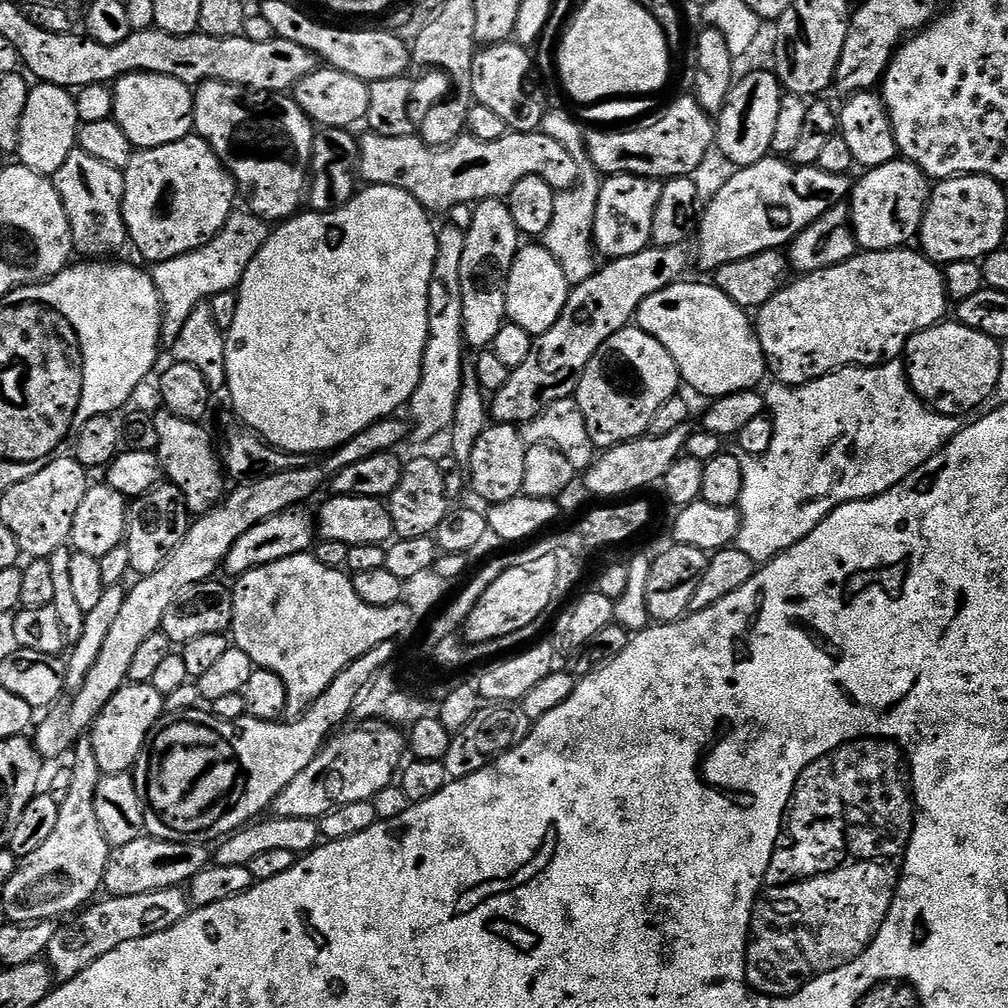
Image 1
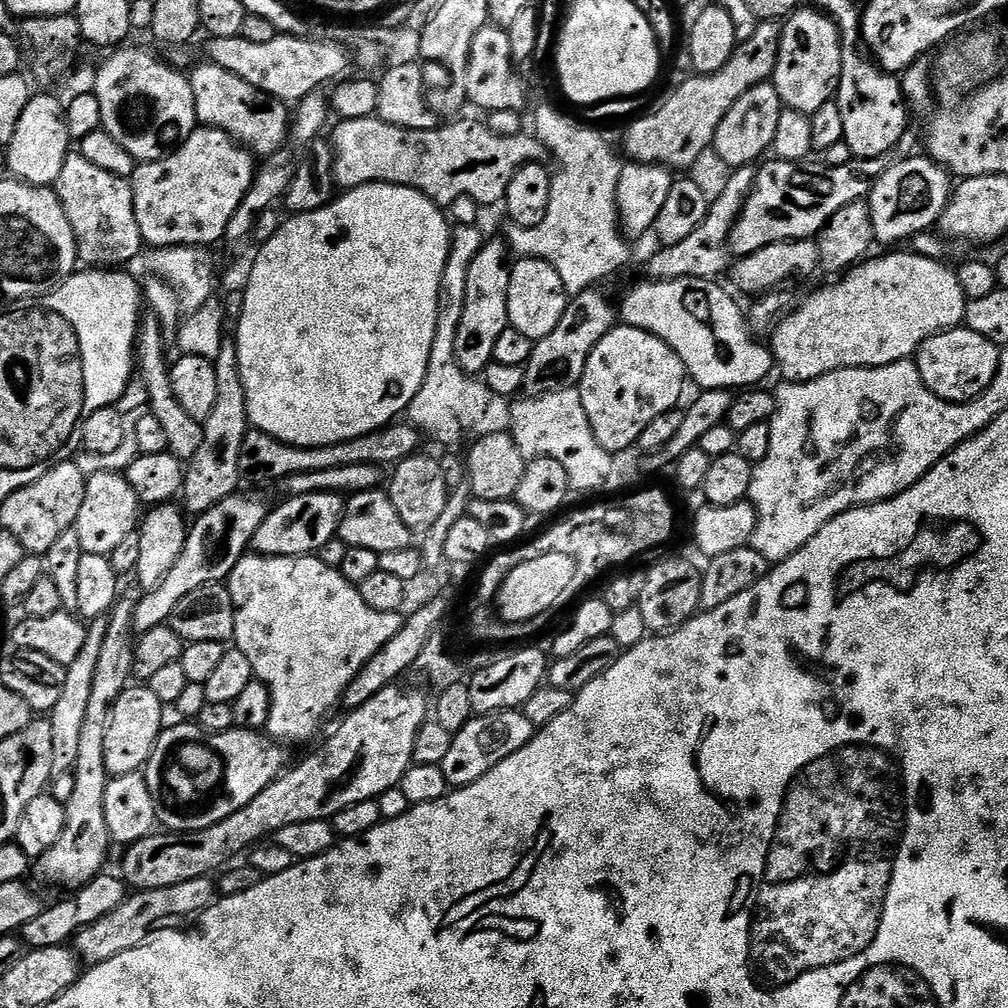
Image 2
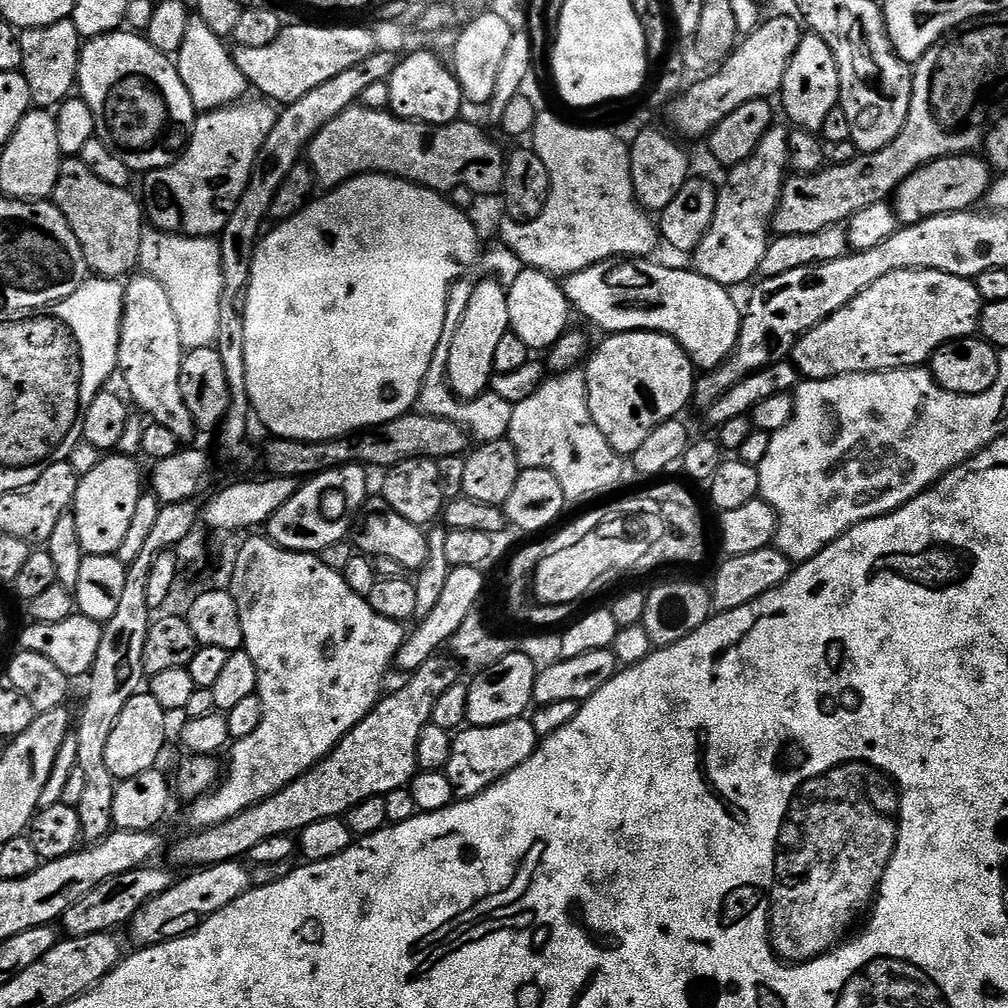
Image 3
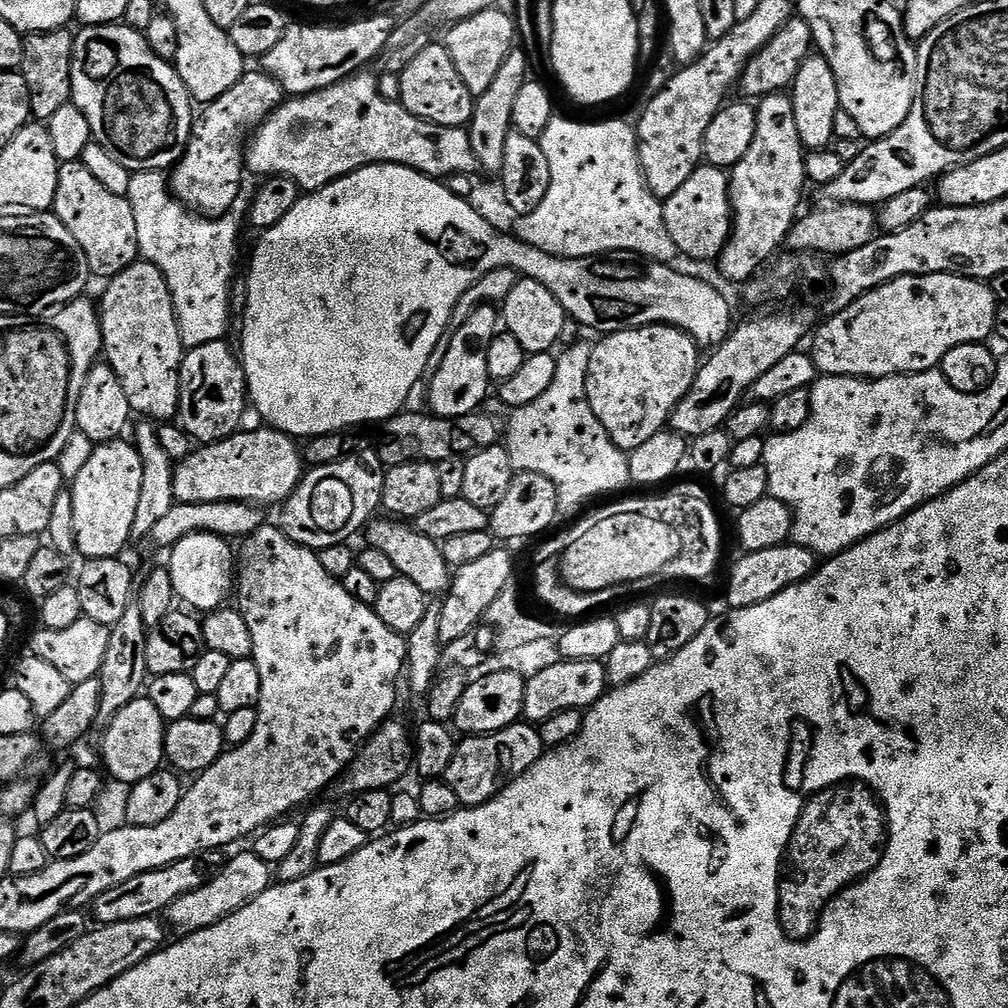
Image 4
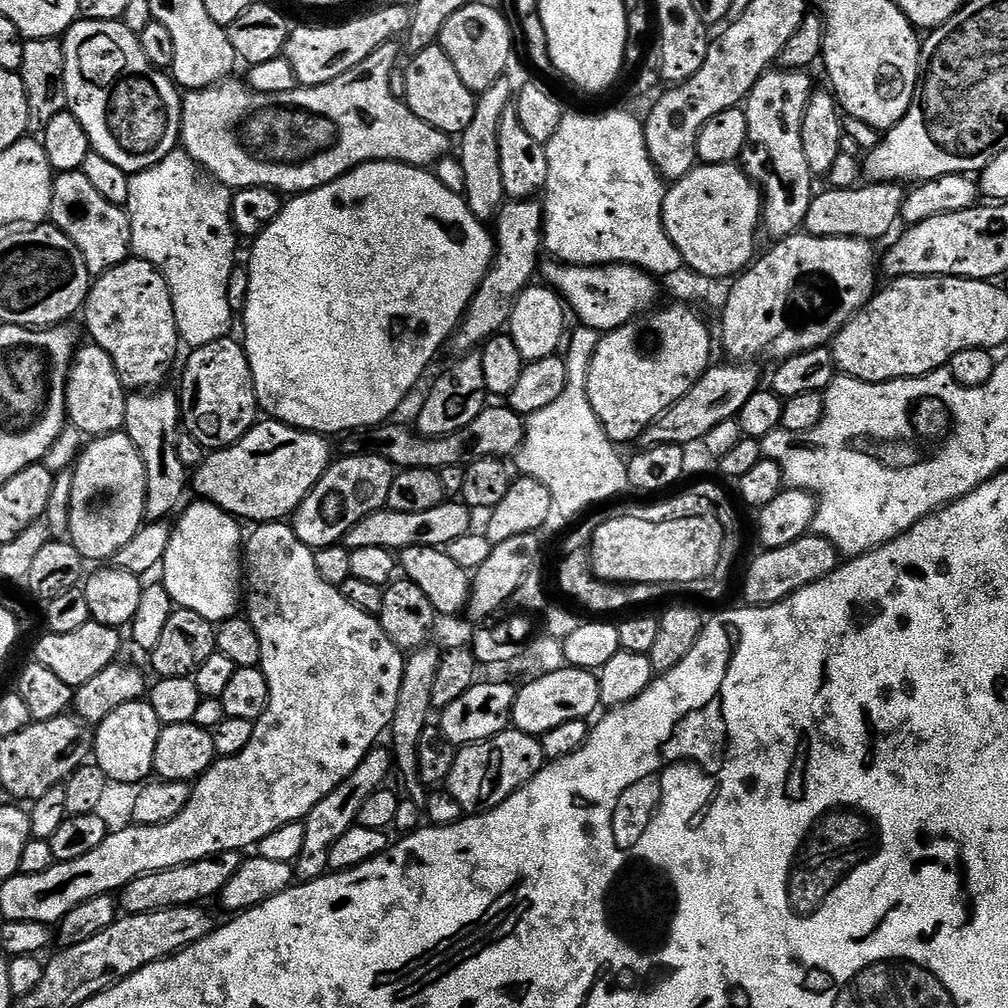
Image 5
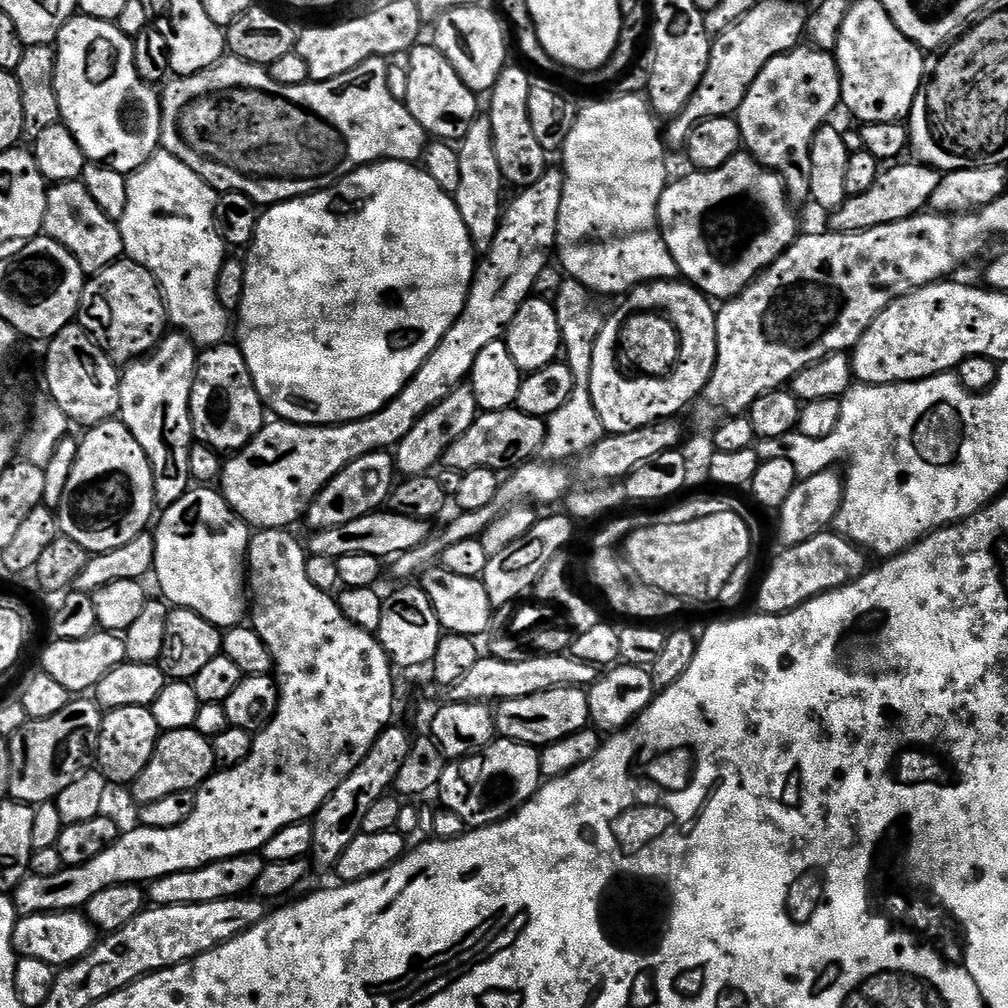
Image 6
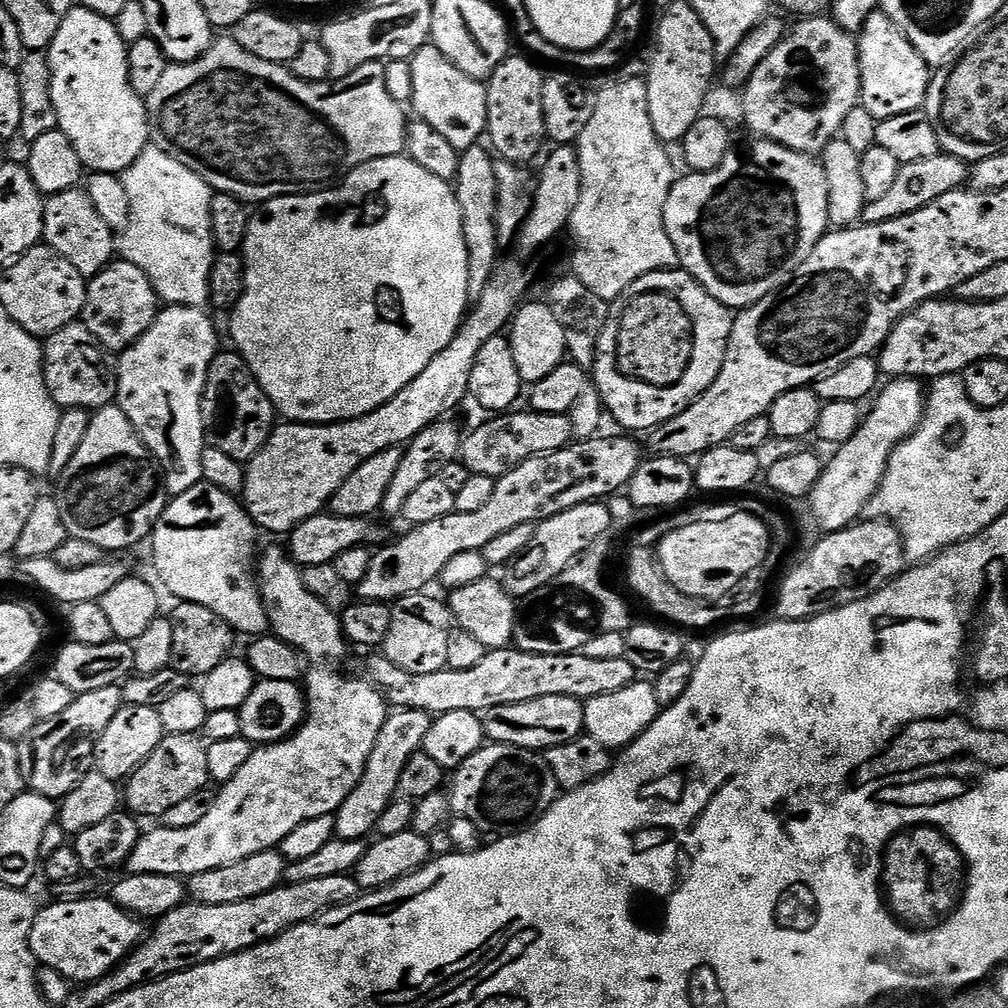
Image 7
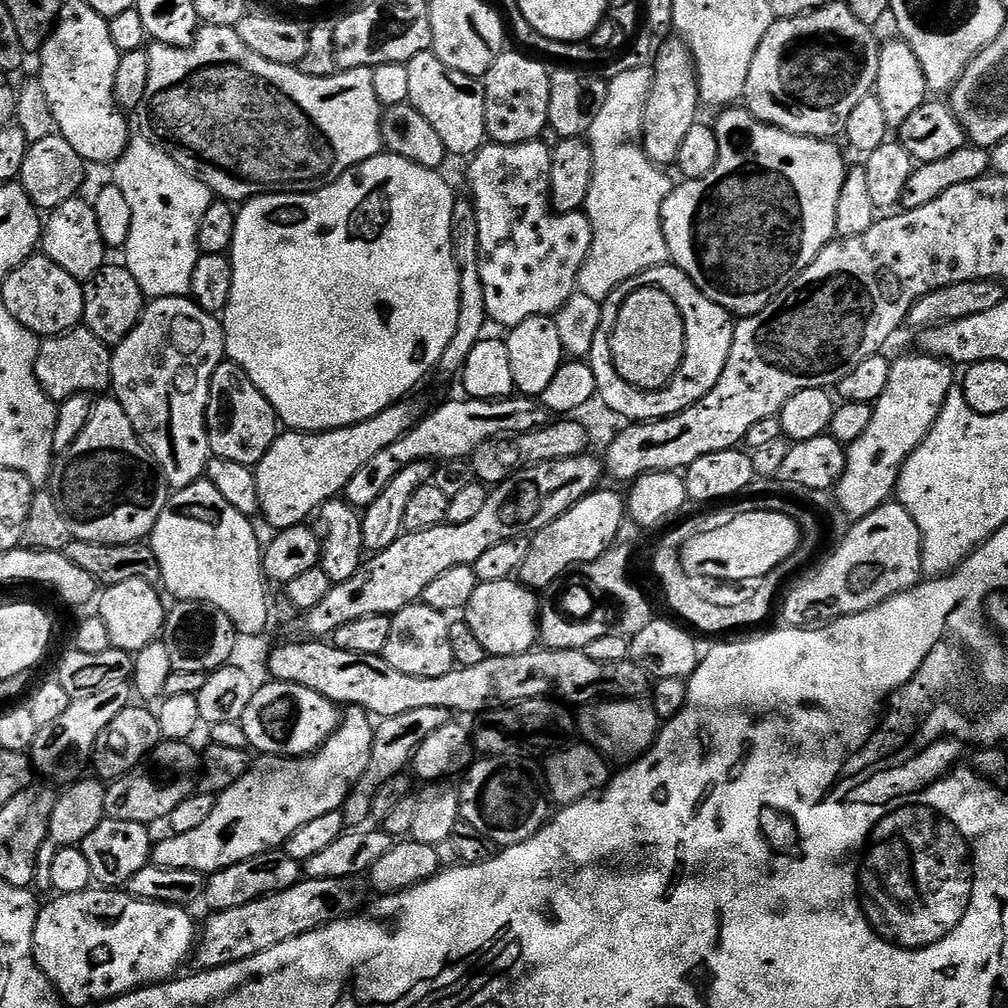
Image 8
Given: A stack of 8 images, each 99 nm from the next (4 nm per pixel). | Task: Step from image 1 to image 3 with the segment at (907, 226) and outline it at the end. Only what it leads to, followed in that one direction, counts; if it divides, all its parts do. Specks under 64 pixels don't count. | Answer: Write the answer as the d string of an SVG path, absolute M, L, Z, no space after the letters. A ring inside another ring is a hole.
M976 154L962 156L943 156L940 160L930 162L907 176L896 187L894 207L896 217L901 225L922 222L931 216L947 212L967 212L975 209L976 204L985 199L988 186L994 179L993 169L987 159Z

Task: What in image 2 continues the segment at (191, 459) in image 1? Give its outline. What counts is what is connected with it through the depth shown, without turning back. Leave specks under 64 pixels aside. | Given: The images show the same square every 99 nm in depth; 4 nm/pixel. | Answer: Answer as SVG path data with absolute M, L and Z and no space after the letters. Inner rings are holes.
M148 314L140 321L140 330L136 334L136 351L134 353L135 363L138 365L138 380L144 383L144 392L148 395L147 407L158 418L158 423L162 425L166 434L168 451L177 456L180 461L191 460L194 454L198 454L198 446L202 446L203 423L190 414L186 414L186 409L178 403L178 398L174 398L174 386L170 386L169 357L164 357L164 339L166 333L156 320L156 317Z

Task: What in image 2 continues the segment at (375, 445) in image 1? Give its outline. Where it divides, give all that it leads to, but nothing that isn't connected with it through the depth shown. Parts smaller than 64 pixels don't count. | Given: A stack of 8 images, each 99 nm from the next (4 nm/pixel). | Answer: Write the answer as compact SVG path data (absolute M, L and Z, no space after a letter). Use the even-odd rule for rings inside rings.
M233 494L218 502L210 510L191 521L186 538L186 546L182 546L182 554L178 554L178 562L166 578L152 592L144 592L134 610L133 629L137 633L154 630L154 626L168 623L170 614L190 590L198 590L198 586L206 586L227 581L242 557L249 551L258 526L267 518L270 504L260 496L240 496Z

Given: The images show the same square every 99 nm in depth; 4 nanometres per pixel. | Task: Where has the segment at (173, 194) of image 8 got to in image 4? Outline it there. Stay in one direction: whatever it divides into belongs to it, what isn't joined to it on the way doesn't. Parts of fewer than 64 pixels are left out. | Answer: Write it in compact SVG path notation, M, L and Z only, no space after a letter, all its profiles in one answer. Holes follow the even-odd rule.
M163 171L133 172L127 195L134 210L134 222L138 225L138 246L143 259L148 260L166 278L172 291L174 310L178 318L178 330L185 349L206 346L206 342L225 339L229 334L228 291L234 279L236 268L236 238L240 228L225 214L219 218L205 218L187 208L172 195L170 180Z

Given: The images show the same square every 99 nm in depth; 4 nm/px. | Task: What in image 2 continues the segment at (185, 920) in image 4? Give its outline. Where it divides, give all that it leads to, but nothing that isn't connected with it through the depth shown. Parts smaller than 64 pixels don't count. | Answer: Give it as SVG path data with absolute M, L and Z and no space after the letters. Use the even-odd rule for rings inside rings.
M203 876L190 882L178 882L178 886L166 886L149 892L133 891L128 899L122 902L122 906L110 910L110 914L106 914L104 918L98 918L98 922L90 922L90 926L86 926L75 936L76 955L85 965L101 964L144 943L153 932L181 927L185 922L199 917L200 913L213 903L218 888L210 881L208 876Z

